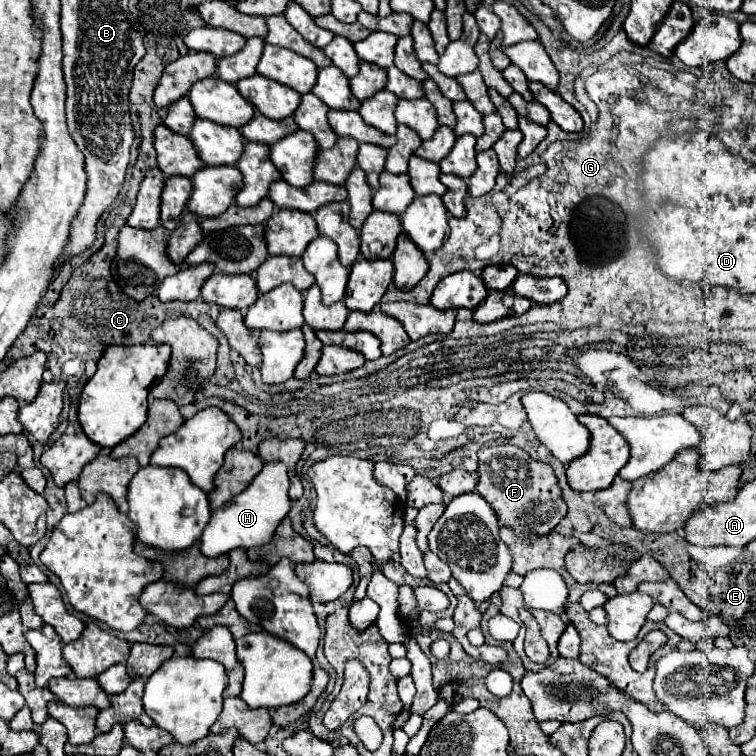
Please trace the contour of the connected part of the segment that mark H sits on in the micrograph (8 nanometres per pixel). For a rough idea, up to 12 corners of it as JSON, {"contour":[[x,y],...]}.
{"contour":[[267,462],[211,514],[201,552],[263,546],[291,510],[287,466]]}

